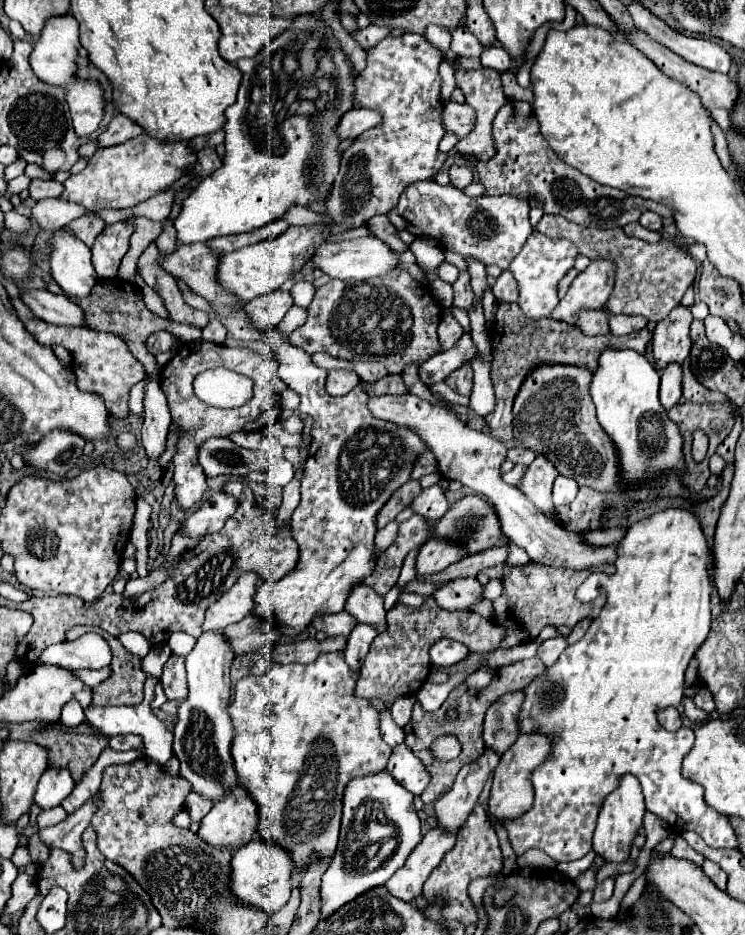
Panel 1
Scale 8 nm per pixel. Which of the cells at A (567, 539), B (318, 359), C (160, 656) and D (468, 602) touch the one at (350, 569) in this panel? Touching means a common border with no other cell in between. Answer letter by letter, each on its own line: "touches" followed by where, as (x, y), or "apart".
A: touches (397, 422)
B: touches (317, 365)
C: apart
D: apart

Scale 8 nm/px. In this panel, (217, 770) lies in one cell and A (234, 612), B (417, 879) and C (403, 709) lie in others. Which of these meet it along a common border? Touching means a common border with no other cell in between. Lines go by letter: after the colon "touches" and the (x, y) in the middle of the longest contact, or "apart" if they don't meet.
A: touches (212, 629)
B: apart
C: apart

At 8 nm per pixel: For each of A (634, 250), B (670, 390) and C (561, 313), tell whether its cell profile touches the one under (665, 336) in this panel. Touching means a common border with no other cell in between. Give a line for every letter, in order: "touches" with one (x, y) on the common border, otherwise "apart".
A: touches (666, 316)
B: touches (671, 363)
C: apart

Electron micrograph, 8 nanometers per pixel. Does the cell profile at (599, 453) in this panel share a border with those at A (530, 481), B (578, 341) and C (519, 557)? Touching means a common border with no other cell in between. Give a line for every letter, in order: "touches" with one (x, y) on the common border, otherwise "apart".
A: touches (550, 461)
B: touches (526, 378)
C: apart

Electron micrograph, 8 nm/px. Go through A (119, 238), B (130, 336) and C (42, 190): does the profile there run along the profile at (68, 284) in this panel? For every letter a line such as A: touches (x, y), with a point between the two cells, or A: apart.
A: touches (92, 264)
B: touches (90, 292)
C: apart

